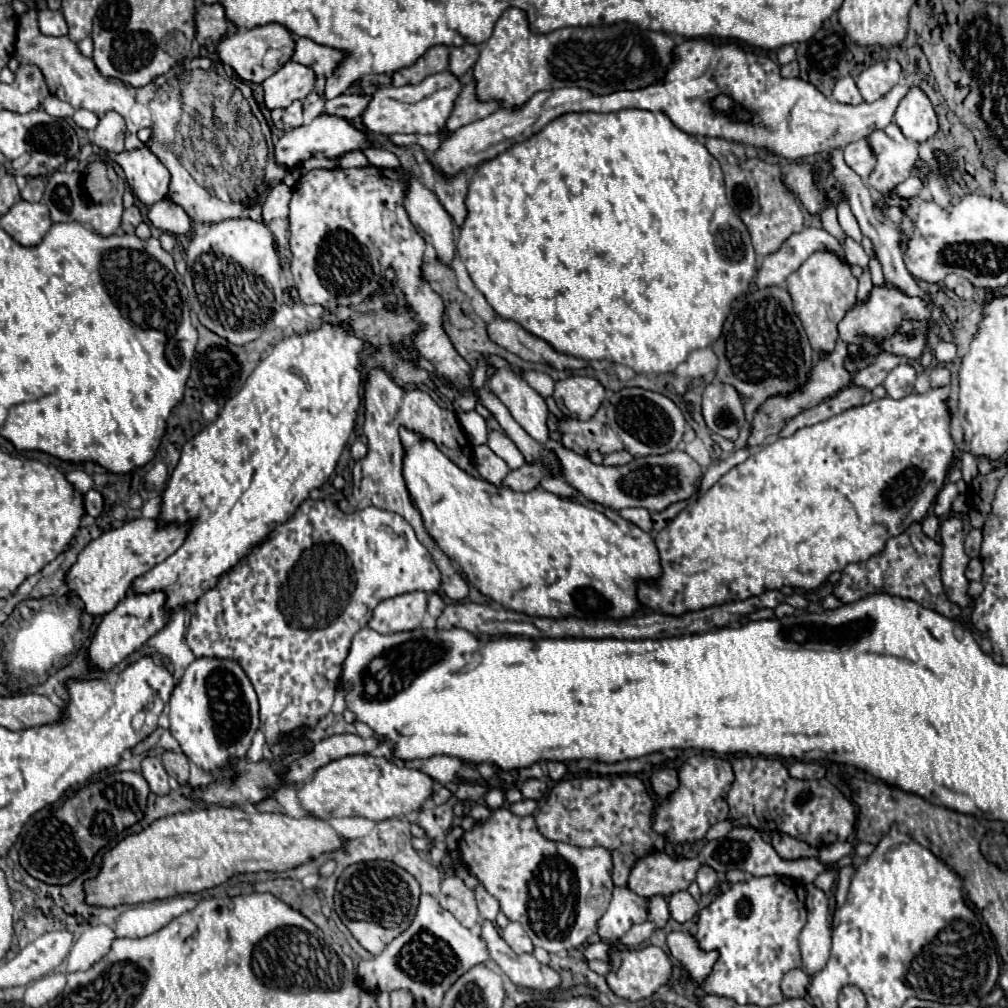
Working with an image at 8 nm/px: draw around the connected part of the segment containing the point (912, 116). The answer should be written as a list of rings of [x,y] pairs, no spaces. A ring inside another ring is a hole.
[[[912,87],[908,95],[900,101],[894,115],[894,123],[908,139],[916,143],[928,141],[938,131],[938,119],[934,107],[918,87]]]

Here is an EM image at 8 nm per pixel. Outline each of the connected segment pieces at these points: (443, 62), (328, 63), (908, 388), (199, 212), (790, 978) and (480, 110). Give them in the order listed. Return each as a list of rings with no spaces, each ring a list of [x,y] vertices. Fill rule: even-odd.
[[[444,45],[428,49],[414,65],[396,71],[392,75],[392,85],[394,87],[416,85],[416,83],[422,83],[422,79],[426,79],[428,75],[446,71],[448,69],[448,53],[450,53],[450,49]]]
[[[292,37],[292,39],[296,43],[292,61],[310,67],[316,77],[332,75],[336,65],[342,61],[342,53],[332,49],[332,47],[318,45],[318,43],[314,43],[312,39],[306,39],[306,37]]]
[[[902,361],[888,373],[884,389],[892,399],[902,399],[914,391],[914,381],[916,381],[916,371],[906,361]]]
[[[162,145],[162,153],[154,155],[166,165],[166,169],[172,175],[168,199],[184,207],[184,211],[190,215],[194,223],[204,223],[204,221],[218,223],[228,217],[248,217],[242,205],[220,201],[216,195],[208,193],[202,185],[198,185],[166,145]]]
[[[792,969],[784,975],[782,979],[782,995],[786,999],[794,999],[794,997],[806,997],[806,989],[810,983],[810,975],[804,973],[802,969]]]
[[[468,83],[462,87],[456,103],[454,103],[454,111],[446,121],[446,129],[448,131],[456,131],[472,121],[478,121],[482,117],[488,117],[490,113],[494,113],[500,107],[500,103],[480,103],[474,95],[474,83]]]

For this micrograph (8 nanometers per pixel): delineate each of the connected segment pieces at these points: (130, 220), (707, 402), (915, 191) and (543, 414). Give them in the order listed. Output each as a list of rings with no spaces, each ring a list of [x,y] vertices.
[[[130,207],[124,209],[124,217],[122,217],[122,231],[124,233],[134,233],[134,229],[138,227],[138,223],[142,221],[142,215],[138,211],[138,207]]]
[[[710,383],[702,395],[702,413],[706,427],[730,441],[738,441],[746,427],[744,407],[734,387],[724,383]]]
[[[912,175],[910,179],[906,179],[904,183],[900,183],[900,185],[894,187],[894,191],[896,191],[900,197],[906,197],[906,199],[920,195],[924,189],[926,189],[926,181],[924,181],[922,177],[918,177],[918,175]]]
[[[496,355],[488,357],[488,363],[496,367],[496,375],[486,381],[488,389],[508,407],[514,421],[538,443],[548,443],[548,407],[544,399],[528,387],[528,383]]]

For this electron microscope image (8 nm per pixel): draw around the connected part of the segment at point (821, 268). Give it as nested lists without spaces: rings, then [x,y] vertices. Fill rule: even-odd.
[[[818,251],[812,253],[800,265],[800,269],[796,269],[786,279],[786,287],[794,301],[794,313],[802,321],[812,349],[820,355],[834,351],[838,341],[838,323],[846,317],[846,311],[850,311],[850,307],[854,307],[856,303],[858,281],[856,277],[852,277],[850,267],[844,261],[840,261],[834,253]]]

